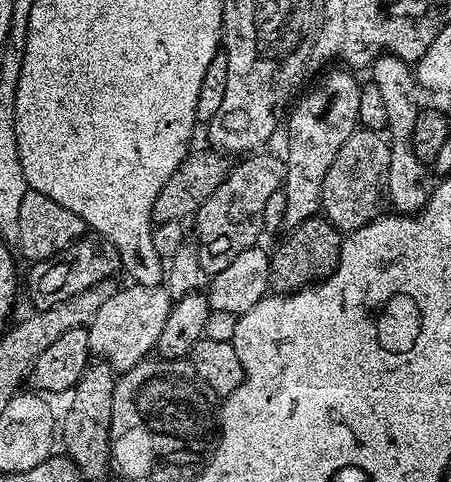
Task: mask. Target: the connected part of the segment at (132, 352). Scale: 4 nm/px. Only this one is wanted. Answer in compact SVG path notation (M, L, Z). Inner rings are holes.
M140 284L126 287L116 290L86 327L92 357L110 364L119 374L129 371L137 366L137 362L152 355L173 303L166 287L150 288Z

